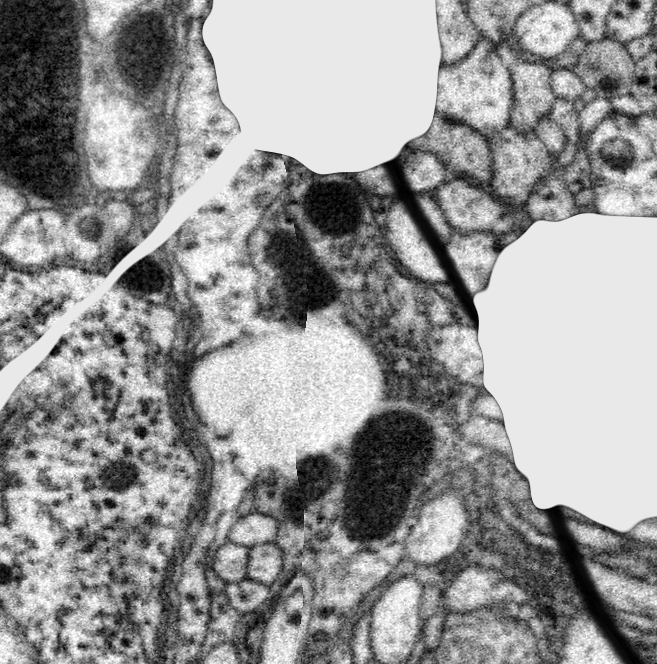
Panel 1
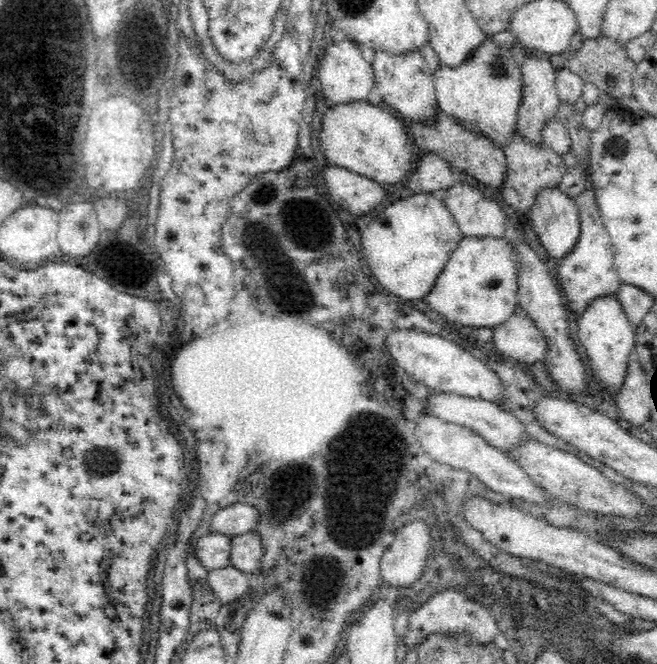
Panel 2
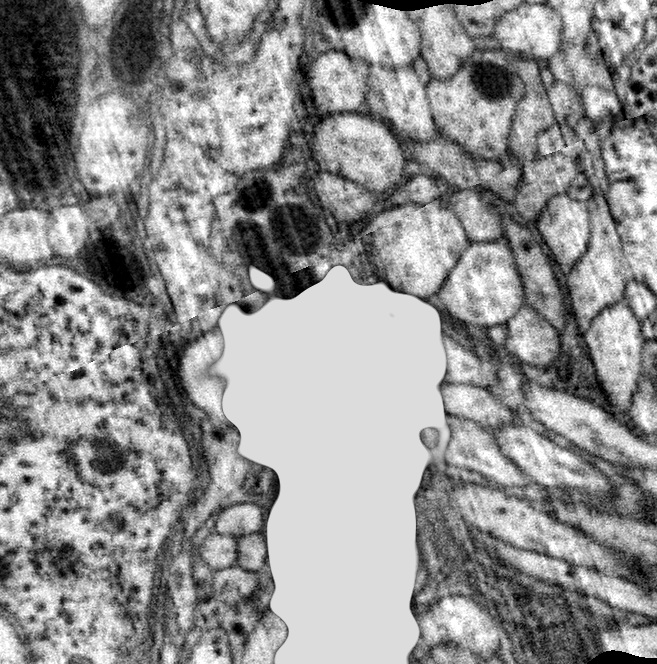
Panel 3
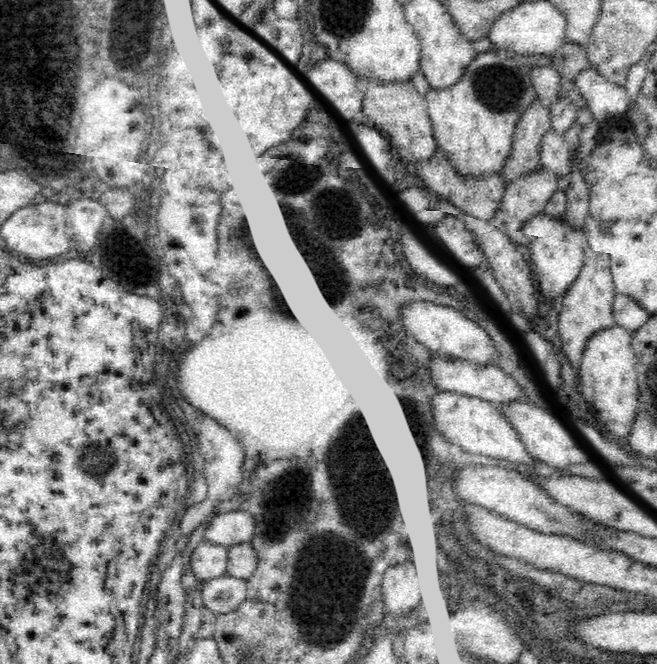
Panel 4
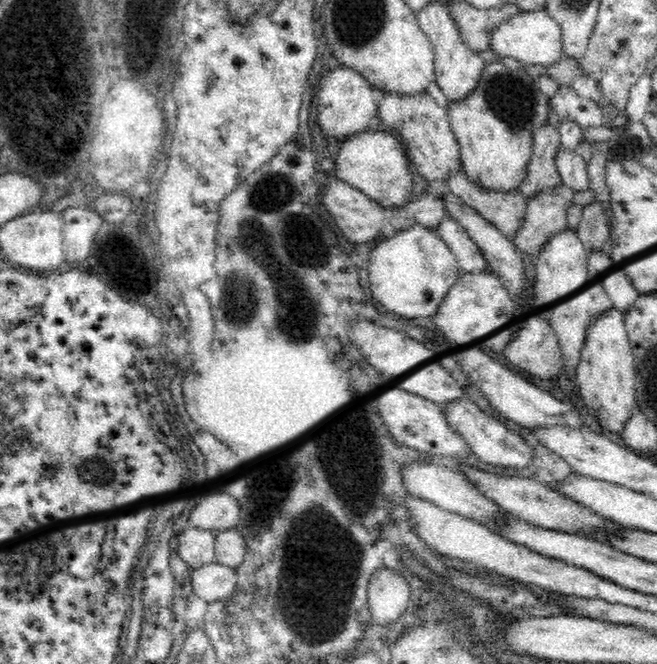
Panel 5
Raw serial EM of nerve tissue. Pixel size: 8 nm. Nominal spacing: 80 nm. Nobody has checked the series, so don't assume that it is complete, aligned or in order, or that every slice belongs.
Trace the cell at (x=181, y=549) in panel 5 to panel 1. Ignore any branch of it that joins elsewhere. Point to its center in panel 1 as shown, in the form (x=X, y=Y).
(x=230, y=564)

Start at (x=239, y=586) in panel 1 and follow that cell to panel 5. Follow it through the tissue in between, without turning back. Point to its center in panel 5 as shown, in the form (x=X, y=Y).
(x=213, y=583)

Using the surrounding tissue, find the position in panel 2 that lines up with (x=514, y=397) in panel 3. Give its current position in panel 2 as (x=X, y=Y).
(x=505, y=400)

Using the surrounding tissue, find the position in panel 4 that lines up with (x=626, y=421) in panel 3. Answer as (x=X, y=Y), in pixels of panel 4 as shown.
(x=622, y=435)

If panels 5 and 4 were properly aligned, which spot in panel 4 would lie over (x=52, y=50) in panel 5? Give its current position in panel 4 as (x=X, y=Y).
(x=38, y=41)

